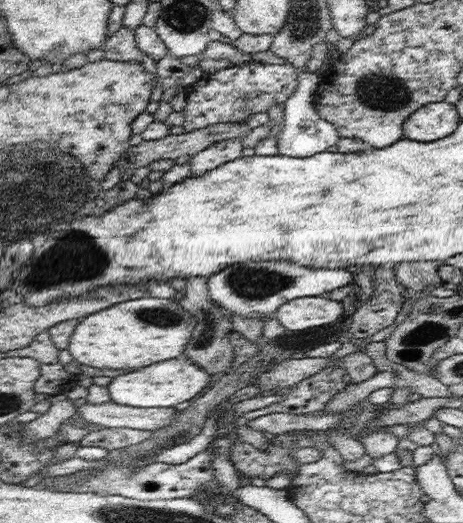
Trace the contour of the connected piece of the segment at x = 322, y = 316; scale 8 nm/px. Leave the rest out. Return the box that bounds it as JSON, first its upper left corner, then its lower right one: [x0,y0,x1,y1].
[276,296,343,333]

